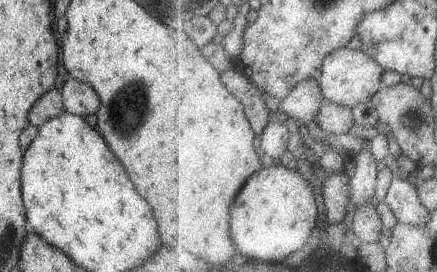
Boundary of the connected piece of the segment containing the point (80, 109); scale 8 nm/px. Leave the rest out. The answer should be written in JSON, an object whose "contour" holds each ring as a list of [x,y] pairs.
{"contour":[[[69,78],[61,93],[65,112],[77,115],[81,118],[96,115],[101,101],[91,85]]]}

